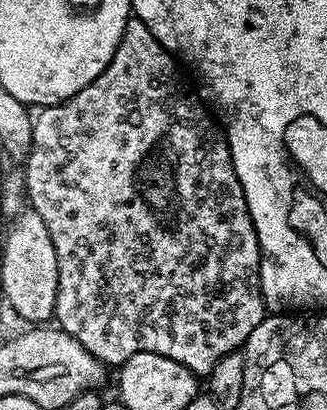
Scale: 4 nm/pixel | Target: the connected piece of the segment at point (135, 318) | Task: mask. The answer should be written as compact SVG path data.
M134 16L129 17L126 28L122 32L122 40L118 44L110 64L106 64L104 71L90 84L86 84L86 88L82 88L82 92L70 96L70 100L59 102L56 106L45 106L35 115L32 123L32 147L22 166L22 169L24 169L22 185L26 191L27 205L34 212L38 212L38 216L42 216L42 224L46 224L46 232L50 232L50 240L54 240L54 256L58 256L58 296L56 297L54 318L58 323L59 329L65 330L70 336L74 336L74 340L78 340L78 344L82 344L82 348L86 348L86 352L90 352L92 356L99 362L103 362L105 367L108 368L123 366L126 360L130 360L130 356L134 356L138 352L154 352L158 356L166 356L170 360L178 360L178 364L185 366L191 374L207 376L214 368L214 364L218 364L218 360L222 360L222 356L226 356L230 352L240 350L243 347L244 341L250 336L250 332L254 332L254 328L258 328L258 324L266 316L266 307L264 297L260 291L260 245L258 244L258 236L252 223L252 217L248 211L246 196L242 192L242 184L238 180L238 172L234 168L232 149L228 147L228 139L223 129L218 125L217 119L211 113L208 115L204 111L206 109L205 103L197 95L196 99L188 91L188 86L184 83L184 78L180 75L179 69L181 70L181 67L178 65L174 55L162 44L158 44L158 40L154 40L154 32L150 32L150 28L146 28L146 24L142 24L142 20L138 20Z

